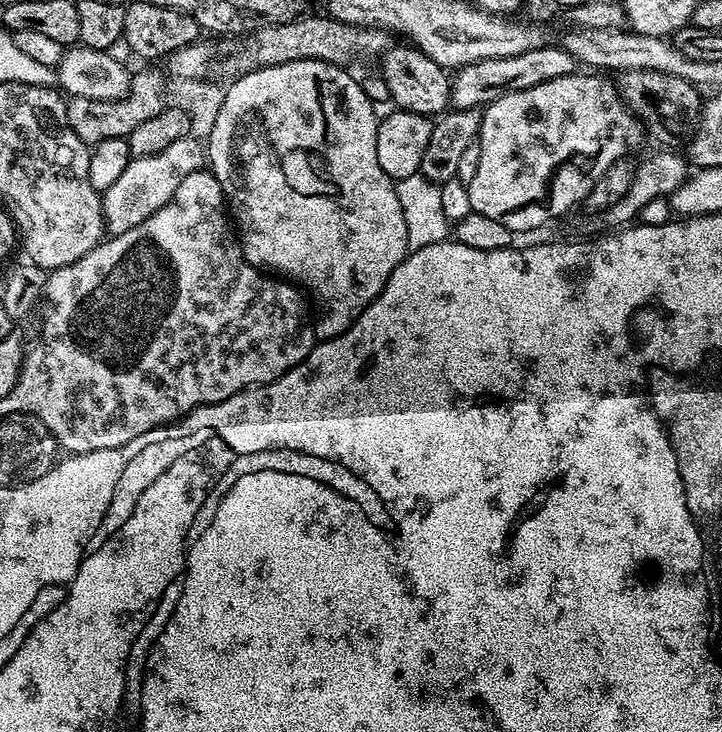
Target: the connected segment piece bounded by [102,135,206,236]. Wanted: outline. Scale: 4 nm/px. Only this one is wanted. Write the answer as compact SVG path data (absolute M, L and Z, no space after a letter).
M191 135L166 146L162 154L132 158L122 174L115 179L114 184L102 192L104 227L107 235L126 234L126 230L146 222L150 214L162 210L162 206L166 206L166 202L174 198L174 190L182 186L182 178L201 171L205 164L205 145L200 145Z

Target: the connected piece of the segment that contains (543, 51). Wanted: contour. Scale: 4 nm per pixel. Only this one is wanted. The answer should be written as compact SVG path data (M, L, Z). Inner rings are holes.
M563 46L552 47L526 50L526 54L514 54L510 58L486 58L482 62L474 62L459 69L450 80L451 107L480 108L491 104L493 100L508 92L526 90L530 86L538 86L554 78L573 75L578 68L576 59Z

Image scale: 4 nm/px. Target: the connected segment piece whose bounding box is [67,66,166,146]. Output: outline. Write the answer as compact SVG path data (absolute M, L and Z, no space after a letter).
M148 66L145 72L136 72L130 82L130 90L122 100L95 100L94 98L71 97L67 101L68 121L82 138L82 142L89 146L95 146L106 139L122 139L129 136L134 130L134 126L140 125L141 122L147 122L148 119L154 118L154 114L162 114L166 107L164 100L164 80L166 76L163 71L155 72L155 67Z

